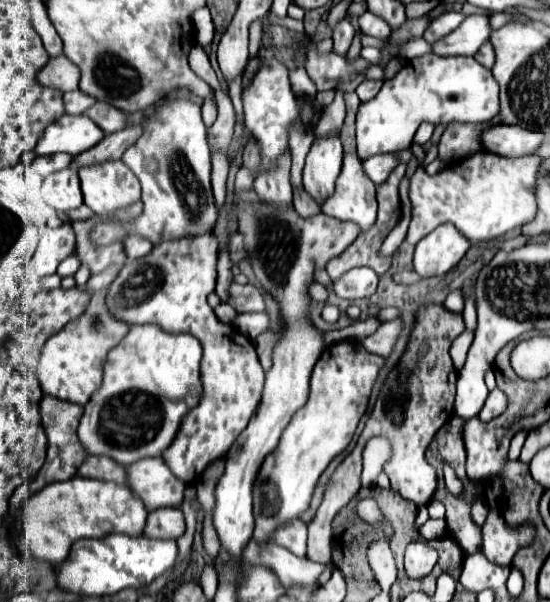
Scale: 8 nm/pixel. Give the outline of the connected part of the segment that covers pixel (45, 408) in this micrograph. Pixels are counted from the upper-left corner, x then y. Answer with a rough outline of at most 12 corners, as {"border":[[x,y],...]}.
{"border":[[45,395],[43,485],[67,481],[87,459],[77,437],[83,407]]}

